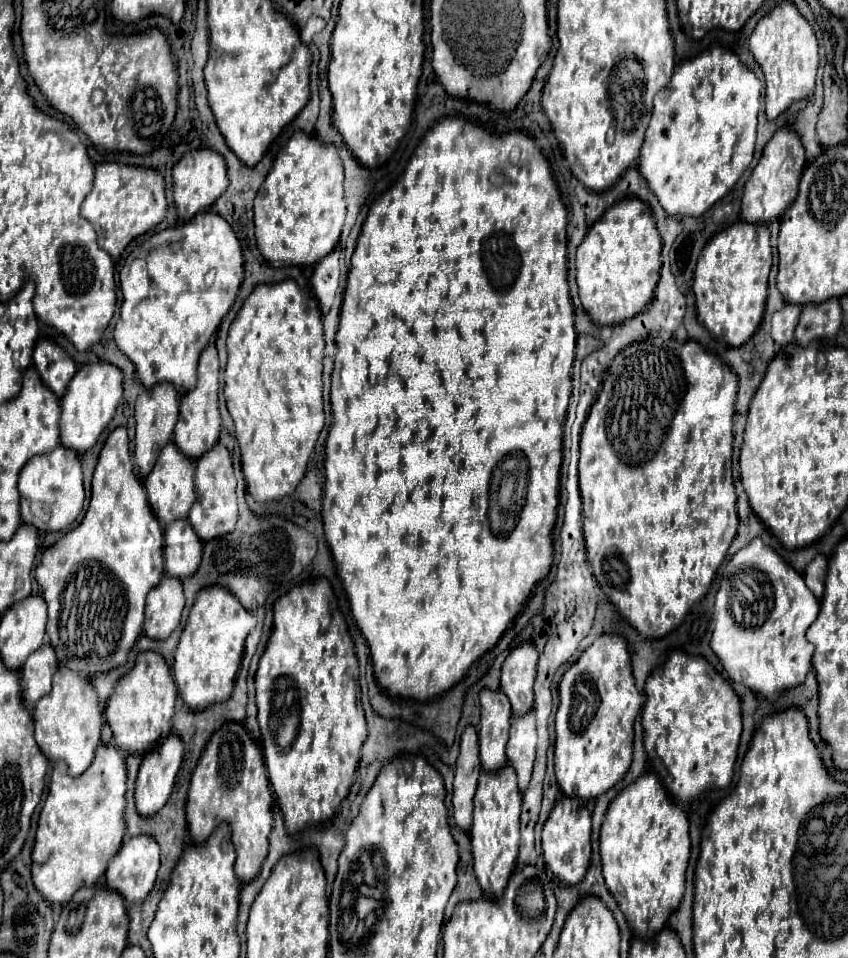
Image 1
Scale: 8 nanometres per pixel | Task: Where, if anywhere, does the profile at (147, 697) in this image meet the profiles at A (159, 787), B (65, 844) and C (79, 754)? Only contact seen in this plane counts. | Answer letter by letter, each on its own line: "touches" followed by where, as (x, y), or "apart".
A: touches (157, 744)
B: touches (118, 748)
C: touches (104, 717)

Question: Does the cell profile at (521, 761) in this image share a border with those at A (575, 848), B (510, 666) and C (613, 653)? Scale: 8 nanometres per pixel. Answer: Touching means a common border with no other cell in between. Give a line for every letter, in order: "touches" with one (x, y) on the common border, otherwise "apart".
A: apart
B: touches (523, 714)
C: apart

